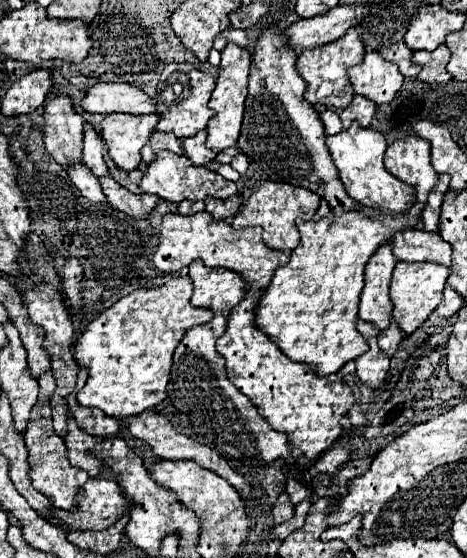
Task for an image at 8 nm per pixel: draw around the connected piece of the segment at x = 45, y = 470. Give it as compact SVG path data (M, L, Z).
M50 371L42 373L38 377L40 383L40 393L38 393L38 401L30 411L30 421L24 433L26 439L26 447L28 447L28 463L30 463L30 479L34 489L38 489L40 493L48 495L54 503L54 507L58 509L66 509L72 511L76 509L74 499L78 495L78 489L84 485L84 481L88 481L88 473L72 467L68 457L66 457L66 445L62 441L62 437L52 429L52 417L50 417L50 397L54 393L54 375Z

